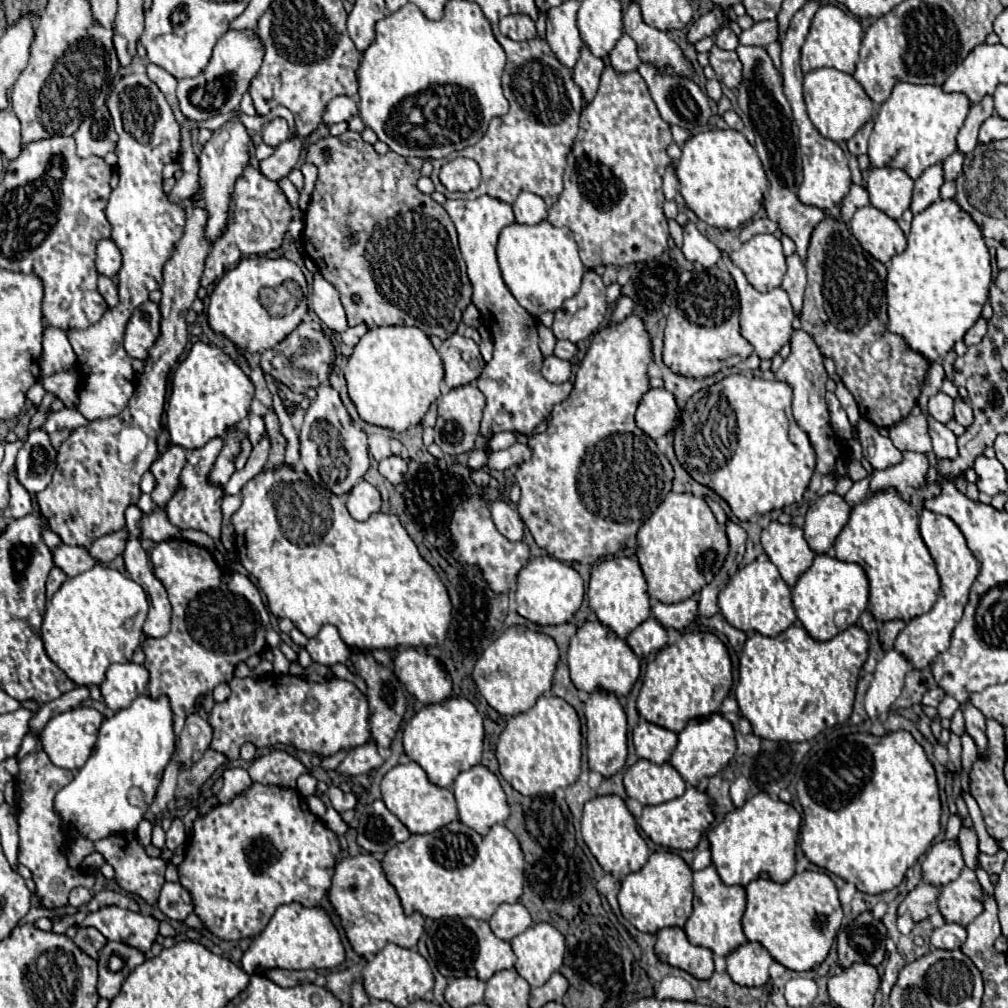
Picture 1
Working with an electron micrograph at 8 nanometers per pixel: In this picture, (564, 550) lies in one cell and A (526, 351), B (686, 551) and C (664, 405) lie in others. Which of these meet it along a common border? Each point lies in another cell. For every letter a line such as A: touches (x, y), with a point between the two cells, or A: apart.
A: touches (563, 399)
B: touches (650, 515)
C: touches (635, 421)

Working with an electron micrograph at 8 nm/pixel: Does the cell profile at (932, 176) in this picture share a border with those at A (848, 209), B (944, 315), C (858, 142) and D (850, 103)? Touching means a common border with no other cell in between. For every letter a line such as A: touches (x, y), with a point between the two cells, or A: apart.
A: apart
B: touches (927, 207)
C: apart
D: apart

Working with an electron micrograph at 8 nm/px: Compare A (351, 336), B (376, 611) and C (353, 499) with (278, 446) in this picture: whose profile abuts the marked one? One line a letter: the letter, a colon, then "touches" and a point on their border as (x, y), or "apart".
A: apart
B: touches (273, 470)
C: apart

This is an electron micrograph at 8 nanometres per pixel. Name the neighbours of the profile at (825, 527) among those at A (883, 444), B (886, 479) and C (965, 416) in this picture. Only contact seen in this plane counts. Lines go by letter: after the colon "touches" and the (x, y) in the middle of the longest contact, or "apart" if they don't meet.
A: apart
B: apart
C: apart

